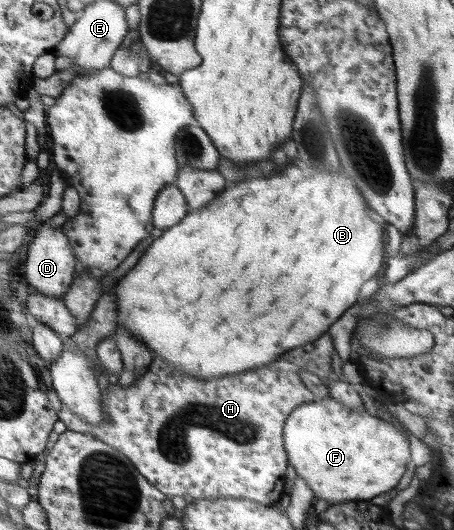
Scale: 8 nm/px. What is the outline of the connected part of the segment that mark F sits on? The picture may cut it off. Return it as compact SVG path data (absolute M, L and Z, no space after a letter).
M331 396L318 401L313 400L308 403L300 404L299 407L295 408L294 412L287 417L283 434L285 434L287 462L295 468L297 476L301 477L301 479L305 479L305 482L309 485L309 489L313 491L313 494L318 499L325 499L329 502L333 502L333 504L349 501L367 501L373 497L378 497L380 494L383 494L383 492L389 492L389 490L403 478L403 474L407 472L407 462L411 462L409 440L407 440L407 436L405 436L399 428L395 428L391 422L384 421L381 415L371 415L366 410L363 411L362 407L347 407Z

